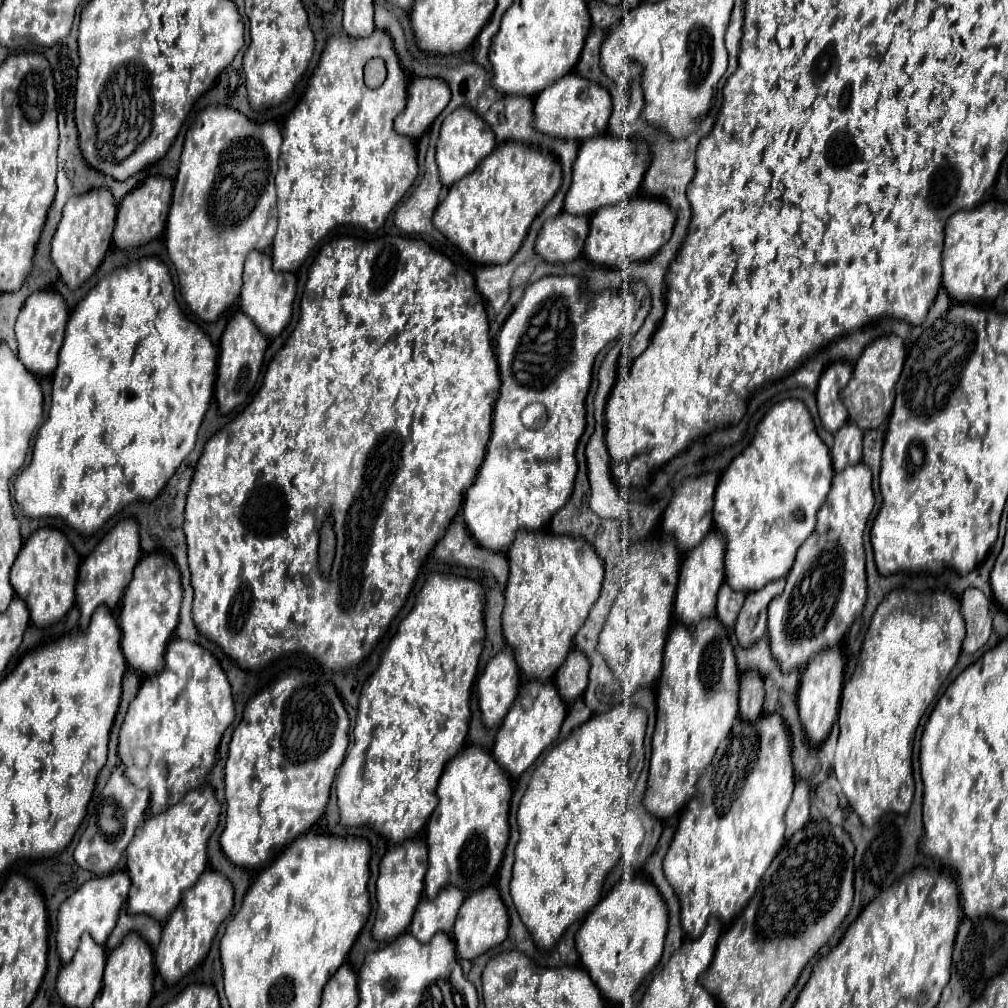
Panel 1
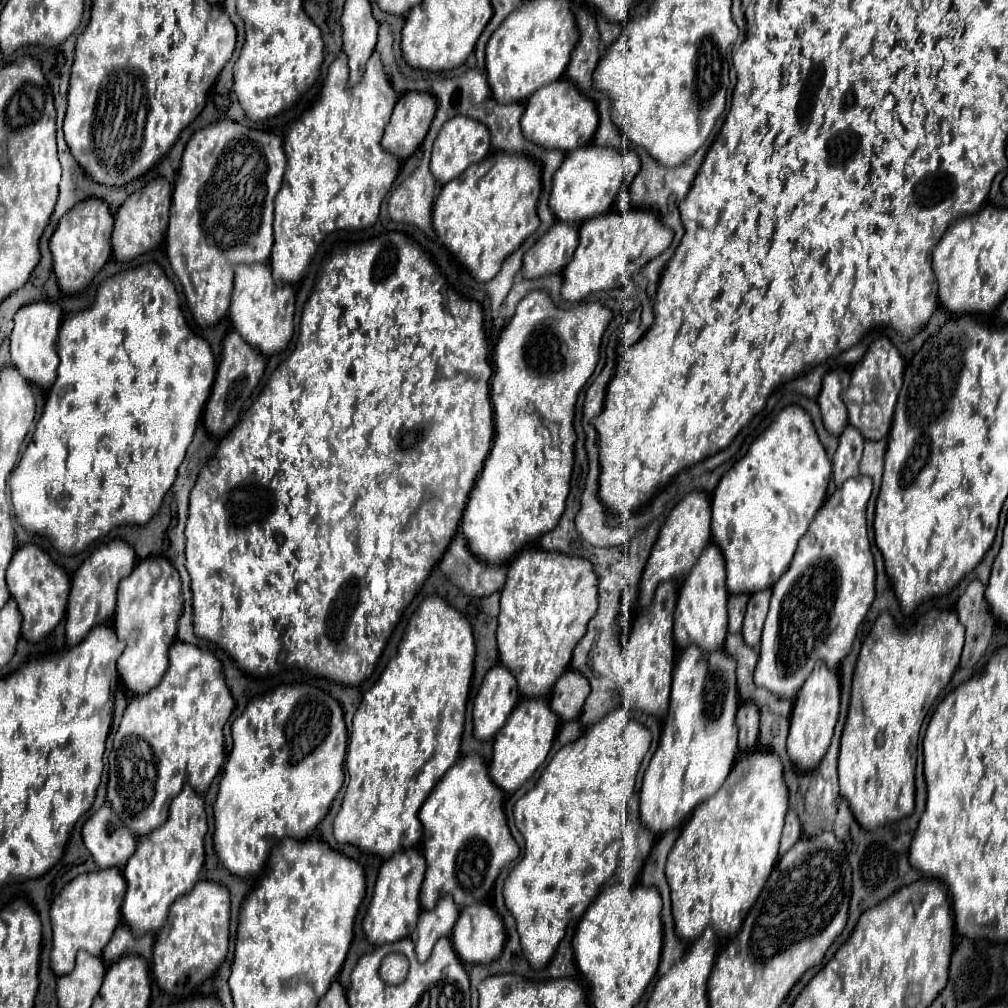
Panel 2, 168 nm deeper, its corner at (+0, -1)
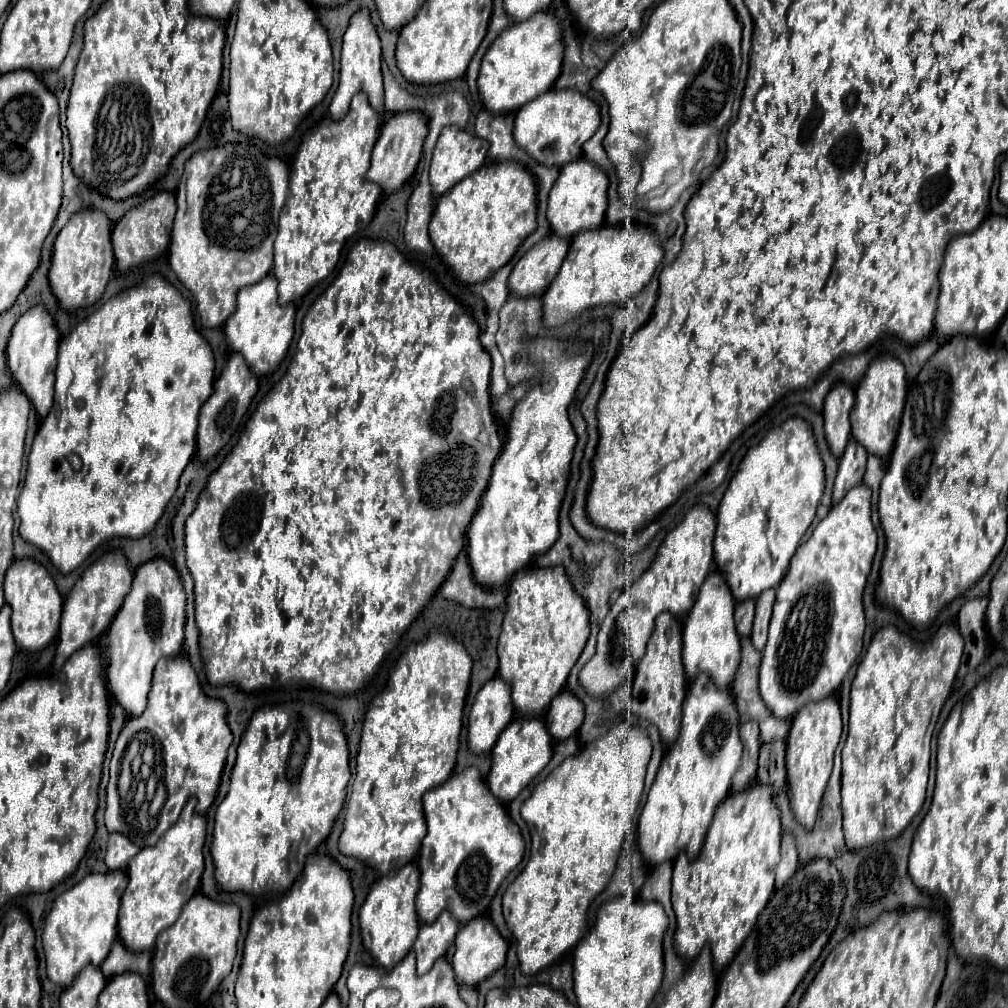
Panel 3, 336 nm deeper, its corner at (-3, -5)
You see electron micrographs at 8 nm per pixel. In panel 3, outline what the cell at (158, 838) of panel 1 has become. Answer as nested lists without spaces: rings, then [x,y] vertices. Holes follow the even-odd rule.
[[[185,803],[181,817],[165,833],[165,837],[155,847],[145,847],[129,861],[129,885],[121,897],[119,909],[119,937],[131,951],[153,949],[155,939],[165,931],[181,913],[181,905],[193,897],[199,889],[199,879],[205,867],[203,861],[205,845],[205,817],[195,811],[195,803]],[[185,885],[185,889],[181,889]]]

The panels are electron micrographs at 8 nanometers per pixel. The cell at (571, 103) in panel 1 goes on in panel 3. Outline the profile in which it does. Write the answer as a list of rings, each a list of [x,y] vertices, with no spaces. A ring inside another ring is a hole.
[[[551,89],[541,97],[523,105],[515,117],[517,131],[513,137],[521,149],[525,149],[535,161],[543,165],[565,165],[577,161],[583,153],[583,143],[589,141],[599,129],[601,113],[599,105],[575,89]]]

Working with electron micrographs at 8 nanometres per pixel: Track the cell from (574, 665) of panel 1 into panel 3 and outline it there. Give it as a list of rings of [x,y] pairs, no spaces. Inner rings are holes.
[[[563,689],[549,705],[545,723],[555,741],[573,737],[583,721],[583,703],[569,691]]]

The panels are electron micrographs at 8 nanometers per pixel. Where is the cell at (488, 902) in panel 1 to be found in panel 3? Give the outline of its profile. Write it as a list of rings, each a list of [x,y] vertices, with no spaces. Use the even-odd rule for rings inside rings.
[[[489,917],[471,919],[469,923],[465,923],[461,927],[461,931],[455,937],[455,953],[451,959],[455,977],[463,985],[477,985],[479,981],[483,981],[485,977],[489,977],[491,973],[495,973],[497,969],[501,969],[505,965],[507,949],[509,949],[507,941],[501,937],[501,933],[497,931],[497,927],[493,925],[493,921]]]

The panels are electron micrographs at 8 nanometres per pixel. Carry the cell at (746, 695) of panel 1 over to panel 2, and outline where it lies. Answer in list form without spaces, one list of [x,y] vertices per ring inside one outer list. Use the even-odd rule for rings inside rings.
[[[752,703],[740,705],[740,709],[736,713],[736,725],[738,725],[738,733],[740,733],[740,741],[738,741],[740,753],[748,753],[750,749],[756,747],[758,719],[760,719],[760,711],[756,705],[752,705]]]

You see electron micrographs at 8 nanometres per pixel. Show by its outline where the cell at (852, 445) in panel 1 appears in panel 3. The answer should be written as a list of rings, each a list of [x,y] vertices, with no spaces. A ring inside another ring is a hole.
[[[849,439],[845,453],[841,457],[841,463],[839,463],[839,473],[837,473],[835,487],[833,487],[833,503],[841,501],[841,497],[851,487],[861,483],[861,479],[865,475],[867,457],[869,457],[869,453],[863,449],[863,445],[859,445],[855,439]]]

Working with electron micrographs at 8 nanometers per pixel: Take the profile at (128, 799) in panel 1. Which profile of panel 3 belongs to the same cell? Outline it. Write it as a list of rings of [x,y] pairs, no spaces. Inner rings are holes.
[[[111,833],[107,839],[107,853],[105,853],[105,865],[109,871],[127,869],[127,863],[131,857],[135,857],[139,851],[137,845],[133,845],[127,837],[121,833]]]

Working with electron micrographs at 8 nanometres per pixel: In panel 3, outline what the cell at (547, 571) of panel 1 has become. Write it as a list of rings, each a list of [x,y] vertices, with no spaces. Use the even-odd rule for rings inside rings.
[[[565,567],[521,569],[515,573],[507,591],[507,611],[499,635],[499,677],[511,685],[513,705],[519,713],[539,713],[549,707],[549,701],[563,691],[569,671],[577,663],[589,637],[589,609],[573,589]]]

